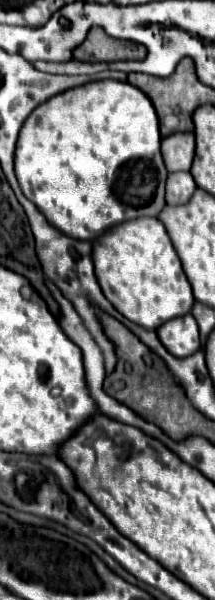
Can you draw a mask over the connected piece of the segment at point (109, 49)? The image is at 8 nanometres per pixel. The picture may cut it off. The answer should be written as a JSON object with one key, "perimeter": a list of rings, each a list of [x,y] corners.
{"perimeter":[[[91,28],[87,40],[73,52],[81,62],[117,62],[117,60],[143,60],[147,54],[143,44],[115,40],[101,28]]]}

